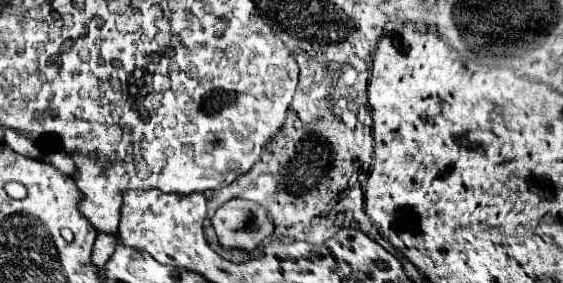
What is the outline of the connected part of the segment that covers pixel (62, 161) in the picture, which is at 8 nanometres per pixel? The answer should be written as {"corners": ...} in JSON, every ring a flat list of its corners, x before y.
{"corners":[[54,152,54,154,48,154,48,156,40,158,40,160,54,164,54,166,56,166,60,172,64,172,66,176,74,176,74,172,76,172,74,160,72,160,68,154,64,154,64,152]]}

